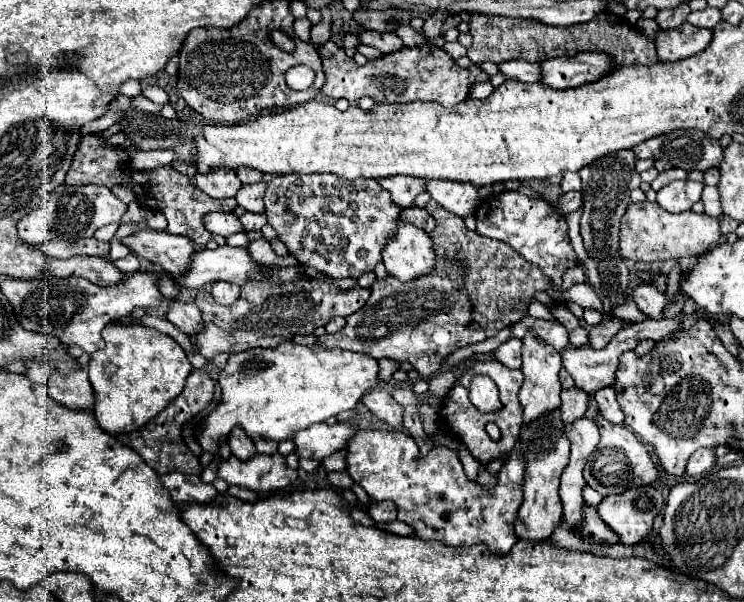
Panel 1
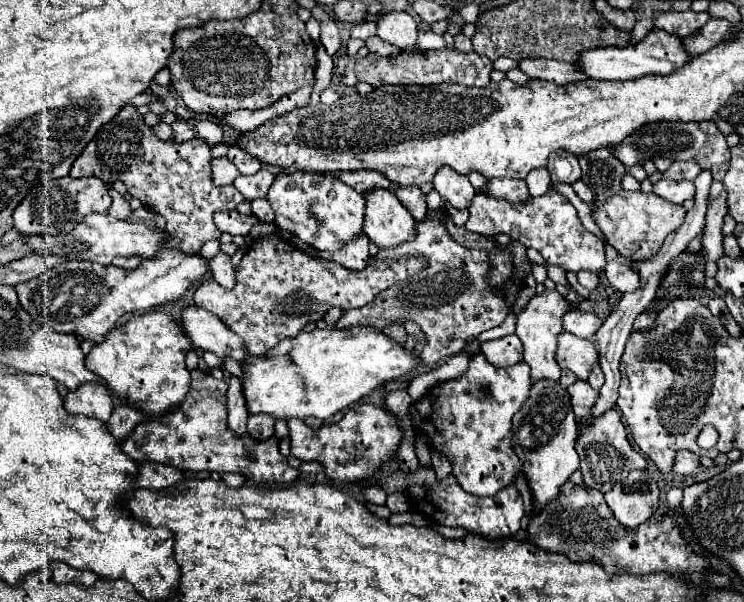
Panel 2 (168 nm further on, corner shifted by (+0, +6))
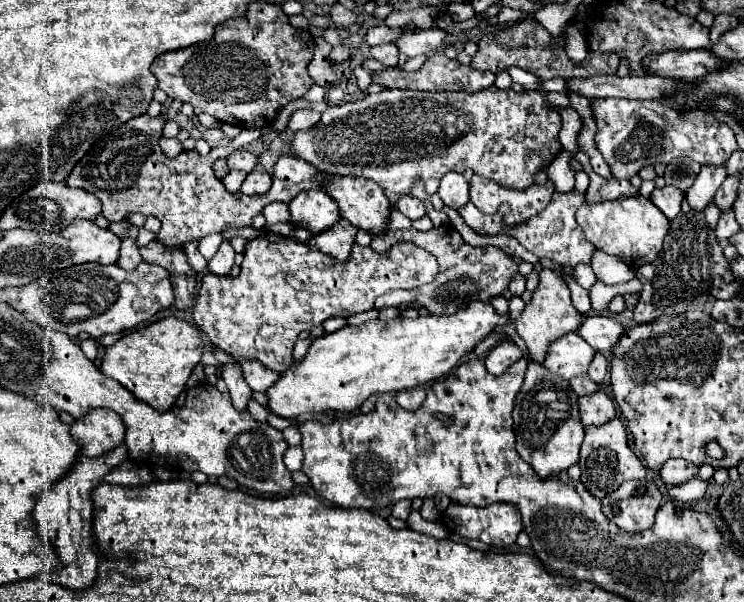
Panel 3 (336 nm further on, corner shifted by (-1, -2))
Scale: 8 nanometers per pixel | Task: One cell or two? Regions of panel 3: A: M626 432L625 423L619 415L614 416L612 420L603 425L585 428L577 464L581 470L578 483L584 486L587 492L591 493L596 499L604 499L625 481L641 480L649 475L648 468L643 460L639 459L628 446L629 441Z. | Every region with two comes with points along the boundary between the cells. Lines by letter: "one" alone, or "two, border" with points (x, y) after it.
A: one

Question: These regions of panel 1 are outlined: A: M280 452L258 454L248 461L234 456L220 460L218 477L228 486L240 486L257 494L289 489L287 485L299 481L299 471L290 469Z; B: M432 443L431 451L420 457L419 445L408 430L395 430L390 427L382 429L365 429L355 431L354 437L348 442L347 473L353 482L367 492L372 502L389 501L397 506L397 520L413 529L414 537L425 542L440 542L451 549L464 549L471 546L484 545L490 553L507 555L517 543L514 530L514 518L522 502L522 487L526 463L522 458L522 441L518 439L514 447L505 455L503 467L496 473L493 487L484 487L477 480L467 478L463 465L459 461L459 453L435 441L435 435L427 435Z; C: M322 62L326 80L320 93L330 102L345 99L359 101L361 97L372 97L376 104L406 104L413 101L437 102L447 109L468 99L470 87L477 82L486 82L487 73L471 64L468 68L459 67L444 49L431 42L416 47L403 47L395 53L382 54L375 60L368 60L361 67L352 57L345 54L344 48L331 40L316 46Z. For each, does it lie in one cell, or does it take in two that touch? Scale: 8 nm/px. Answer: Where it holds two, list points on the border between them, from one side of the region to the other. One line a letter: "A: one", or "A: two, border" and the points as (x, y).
A: one
B: one
C: one

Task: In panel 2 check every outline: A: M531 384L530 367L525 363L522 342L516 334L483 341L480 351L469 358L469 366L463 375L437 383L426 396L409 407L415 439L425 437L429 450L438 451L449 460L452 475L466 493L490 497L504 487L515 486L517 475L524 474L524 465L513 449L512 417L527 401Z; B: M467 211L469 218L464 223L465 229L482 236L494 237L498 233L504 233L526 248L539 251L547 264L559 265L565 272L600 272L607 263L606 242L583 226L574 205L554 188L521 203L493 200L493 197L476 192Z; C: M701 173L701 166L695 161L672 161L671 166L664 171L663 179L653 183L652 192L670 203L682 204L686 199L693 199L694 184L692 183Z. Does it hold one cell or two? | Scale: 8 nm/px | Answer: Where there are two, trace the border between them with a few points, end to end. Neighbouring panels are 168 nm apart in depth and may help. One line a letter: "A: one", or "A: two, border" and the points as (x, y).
A: two, border (479, 352), (491, 364), (497, 367), (510, 367), (524, 360)
B: one
C: two, border (663, 178), (677, 181), (688, 180), (691, 182)

